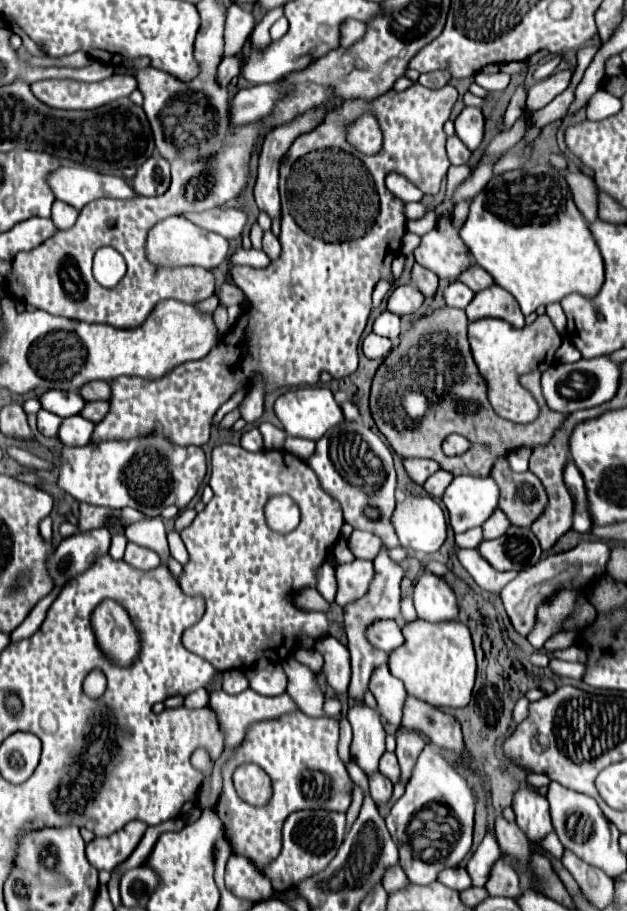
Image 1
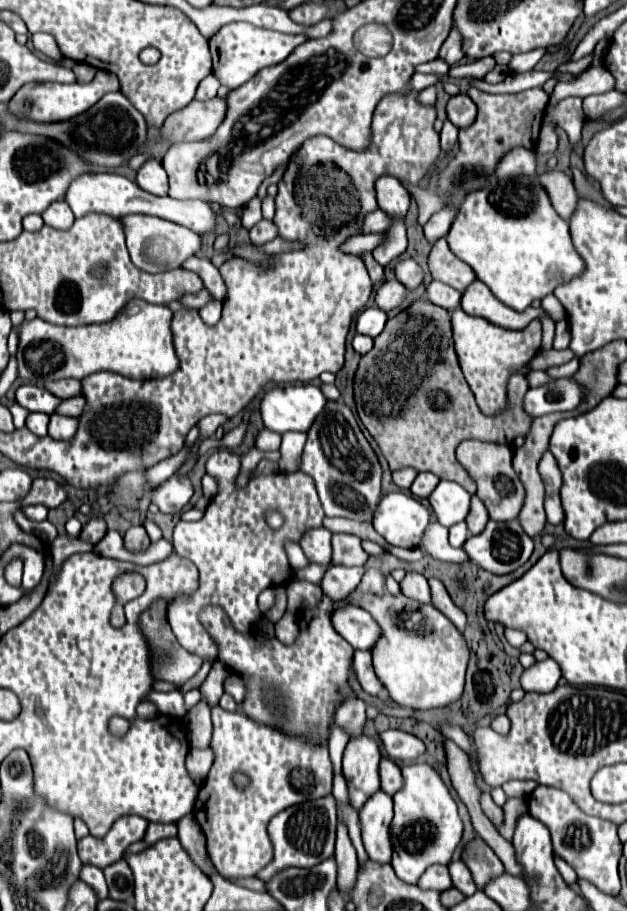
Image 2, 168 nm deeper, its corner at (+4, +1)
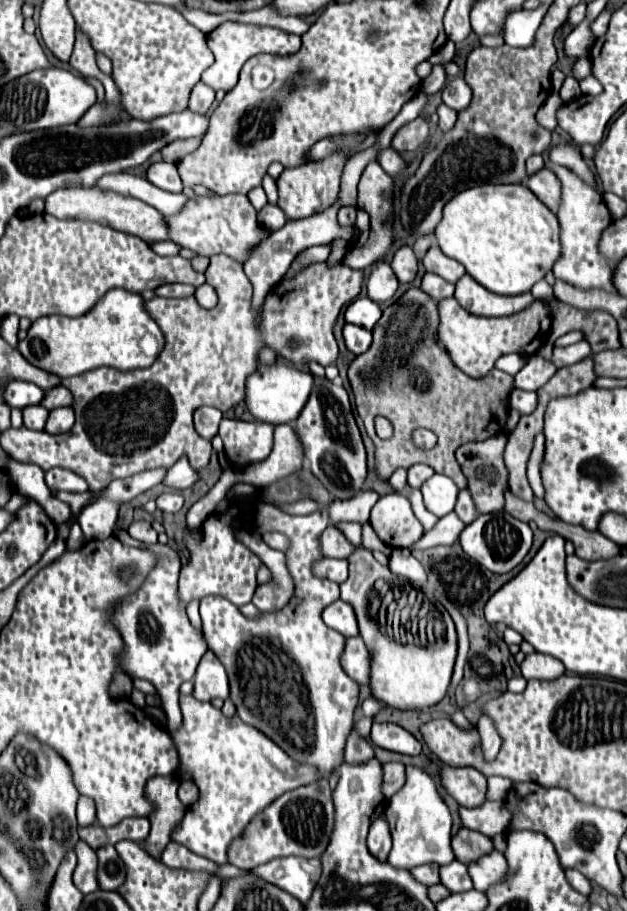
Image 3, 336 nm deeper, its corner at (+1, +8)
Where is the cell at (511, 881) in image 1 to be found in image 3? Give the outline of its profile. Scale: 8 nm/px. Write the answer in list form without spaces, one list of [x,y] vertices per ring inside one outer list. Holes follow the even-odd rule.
[[[461,828],[453,836],[455,858],[459,862],[463,862],[463,864],[471,864],[471,862],[479,860],[481,856],[491,854],[493,850],[495,850],[493,842],[481,832],[475,832],[475,830],[469,830],[469,828]]]

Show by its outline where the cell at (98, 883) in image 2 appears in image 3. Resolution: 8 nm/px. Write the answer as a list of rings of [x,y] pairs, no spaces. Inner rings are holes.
[[[79,840],[77,848],[75,848],[75,854],[77,854],[77,868],[75,868],[75,874],[73,874],[75,886],[83,894],[99,890],[99,882],[97,882],[97,864],[99,864],[99,860],[97,860],[95,850],[91,850],[85,842]]]

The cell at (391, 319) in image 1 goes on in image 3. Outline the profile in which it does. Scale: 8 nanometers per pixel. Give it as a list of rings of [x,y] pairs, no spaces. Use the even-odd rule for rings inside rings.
[[[359,296],[355,302],[351,302],[345,310],[345,322],[357,324],[365,330],[373,330],[377,320],[381,318],[381,308],[367,296]]]

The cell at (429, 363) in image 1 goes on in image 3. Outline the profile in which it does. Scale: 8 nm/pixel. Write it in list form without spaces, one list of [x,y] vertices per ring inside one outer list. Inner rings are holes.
[[[409,288],[395,304],[383,310],[381,320],[373,328],[373,344],[367,352],[359,354],[351,366],[349,366],[349,382],[355,394],[355,406],[357,414],[361,416],[367,434],[371,436],[375,444],[375,458],[377,458],[377,474],[379,478],[387,480],[397,468],[411,468],[413,464],[427,464],[437,474],[445,474],[455,480],[459,488],[467,488],[467,478],[463,478],[463,472],[459,468],[459,462],[455,460],[455,450],[469,442],[469,440],[485,440],[489,436],[495,436],[497,432],[505,430],[505,422],[509,416],[507,400],[509,394],[515,390],[513,376],[505,374],[495,368],[495,372],[489,372],[481,380],[473,380],[465,372],[461,372],[449,358],[449,354],[439,344],[437,336],[439,328],[439,310],[437,302],[427,296],[421,288]],[[375,416],[385,416],[393,424],[393,438],[381,440],[375,434]],[[417,428],[427,428],[435,432],[437,444],[431,450],[423,450],[413,444],[413,432]]]

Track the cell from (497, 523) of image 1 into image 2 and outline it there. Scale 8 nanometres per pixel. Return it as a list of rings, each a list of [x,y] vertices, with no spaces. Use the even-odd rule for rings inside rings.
[[[472,495],[470,511],[468,511],[468,517],[466,517],[466,525],[468,525],[470,535],[478,535],[486,527],[486,523],[488,523],[486,507],[480,503],[480,499],[476,495]]]

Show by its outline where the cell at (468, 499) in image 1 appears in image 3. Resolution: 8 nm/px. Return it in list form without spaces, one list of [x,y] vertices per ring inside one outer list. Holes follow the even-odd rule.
[[[435,474],[423,484],[421,494],[423,494],[427,510],[433,512],[435,516],[443,518],[445,514],[453,512],[455,500],[459,496],[459,488],[457,488],[457,484],[453,484],[451,478],[447,478],[443,474]]]

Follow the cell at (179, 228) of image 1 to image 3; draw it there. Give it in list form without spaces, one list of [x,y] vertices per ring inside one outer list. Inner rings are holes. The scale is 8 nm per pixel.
[[[95,186],[93,188],[61,188],[61,190],[53,192],[51,196],[45,198],[45,212],[55,216],[55,218],[97,220],[97,222],[103,222],[105,226],[115,228],[115,230],[133,234],[147,244],[155,244],[155,242],[161,242],[161,240],[171,240],[167,220],[159,210],[151,208],[149,204],[143,204],[141,200],[129,198],[129,196],[101,192]]]

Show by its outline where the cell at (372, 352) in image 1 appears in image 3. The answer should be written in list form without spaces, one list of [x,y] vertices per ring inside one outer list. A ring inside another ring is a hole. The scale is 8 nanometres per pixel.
[[[345,324],[343,336],[347,348],[355,354],[363,354],[371,346],[371,332],[365,328],[357,328],[355,324]]]

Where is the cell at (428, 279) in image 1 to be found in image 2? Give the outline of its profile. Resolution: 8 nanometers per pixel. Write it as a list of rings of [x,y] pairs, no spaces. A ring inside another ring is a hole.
[[[404,259],[404,261],[398,261],[396,267],[394,267],[394,273],[396,273],[396,279],[406,287],[406,289],[416,289],[420,283],[422,283],[422,269],[416,261],[412,259]]]

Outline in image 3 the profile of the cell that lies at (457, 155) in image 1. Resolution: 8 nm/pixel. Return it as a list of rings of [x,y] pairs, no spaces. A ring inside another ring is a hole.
[[[441,104],[441,106],[437,108],[437,114],[439,114],[439,128],[441,128],[443,132],[449,132],[449,130],[455,126],[457,112],[455,112],[455,110],[451,110],[449,106]]]

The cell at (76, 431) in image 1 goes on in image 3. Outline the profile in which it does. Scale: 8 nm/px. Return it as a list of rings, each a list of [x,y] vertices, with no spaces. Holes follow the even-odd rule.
[[[55,408],[49,412],[49,420],[47,420],[45,430],[49,434],[61,434],[61,432],[71,430],[73,422],[75,422],[73,408]]]

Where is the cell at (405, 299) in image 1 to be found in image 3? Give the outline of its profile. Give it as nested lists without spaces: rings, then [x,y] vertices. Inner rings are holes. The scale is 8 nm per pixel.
[[[377,262],[373,272],[367,278],[367,296],[375,302],[385,302],[393,298],[393,294],[397,292],[397,286],[399,286],[399,280],[391,270],[391,266],[385,262]]]

